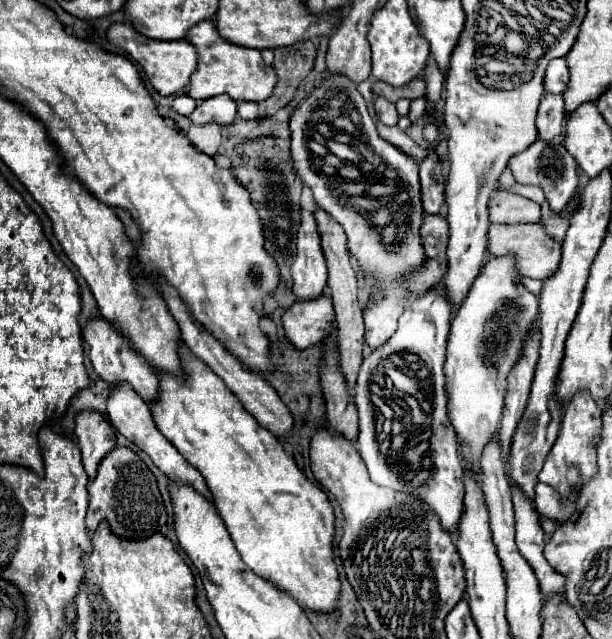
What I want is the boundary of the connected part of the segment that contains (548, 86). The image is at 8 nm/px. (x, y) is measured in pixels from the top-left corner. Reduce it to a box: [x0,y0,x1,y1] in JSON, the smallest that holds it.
[545,59,569,93]

